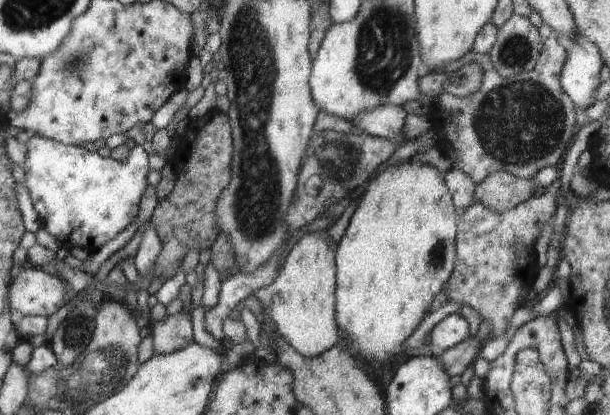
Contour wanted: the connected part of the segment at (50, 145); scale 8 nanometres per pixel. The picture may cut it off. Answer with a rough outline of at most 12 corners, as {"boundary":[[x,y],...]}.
{"boundary":[[29,135],[40,224],[92,253],[136,219],[142,145],[125,161]]}

